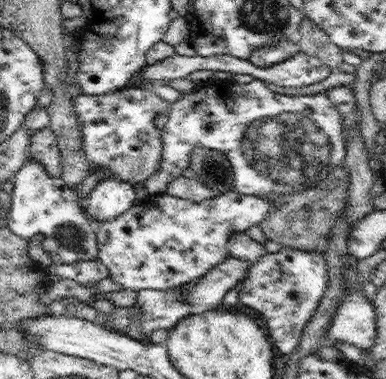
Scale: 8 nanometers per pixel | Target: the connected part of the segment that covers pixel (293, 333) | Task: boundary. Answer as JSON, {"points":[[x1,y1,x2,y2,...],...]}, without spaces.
{"points":[[282,247,278,253,267,253,261,261,252,265,246,279,242,281,242,287,238,293,238,306,252,312,263,322,274,347,276,346,286,356,298,349,303,330,316,311,328,287,329,275,323,255,323,253,315,251]]}

